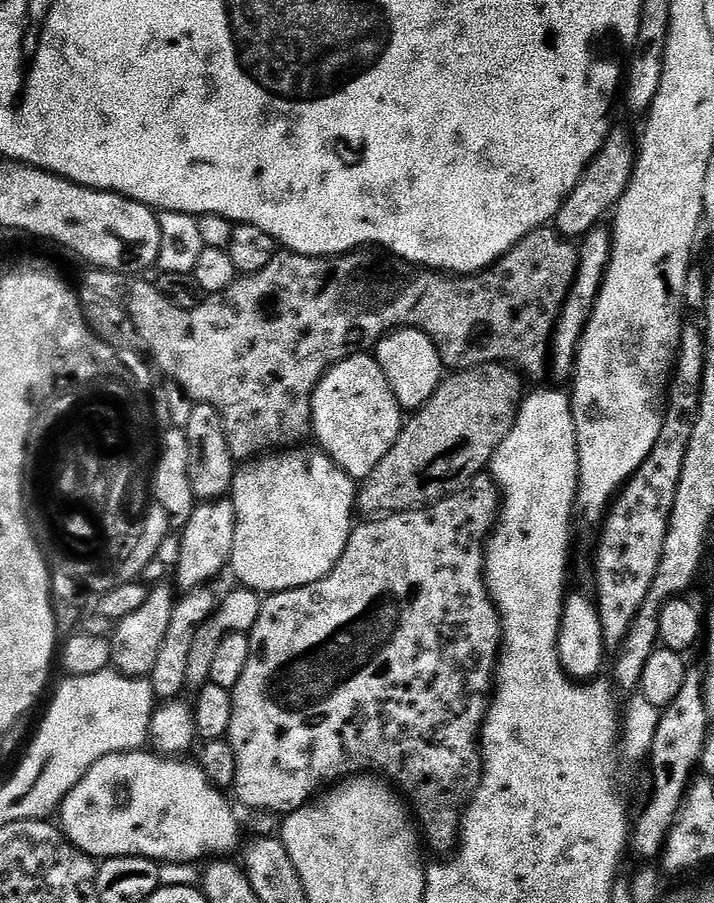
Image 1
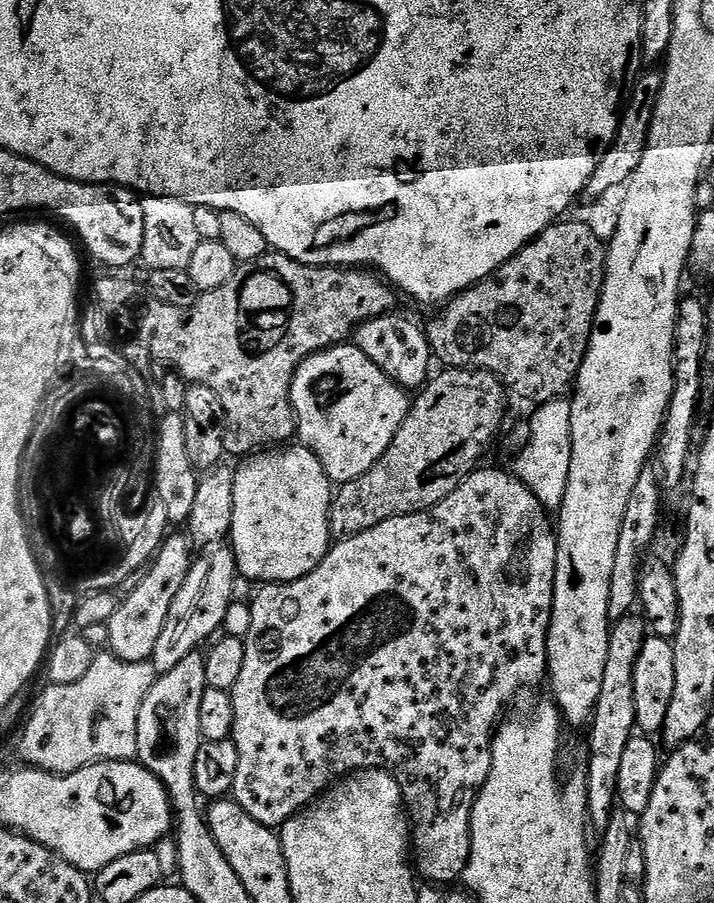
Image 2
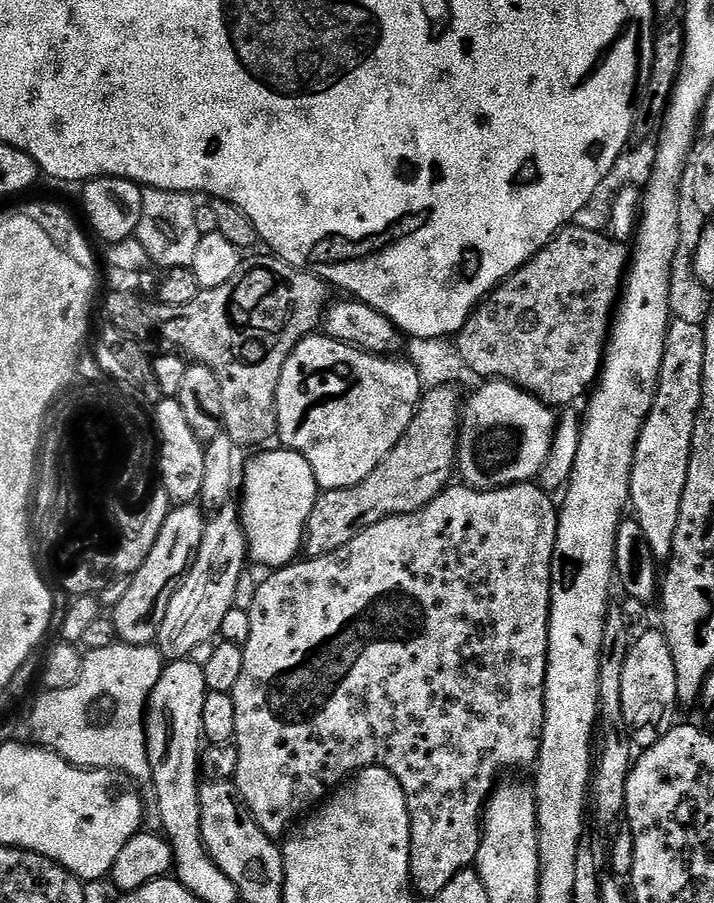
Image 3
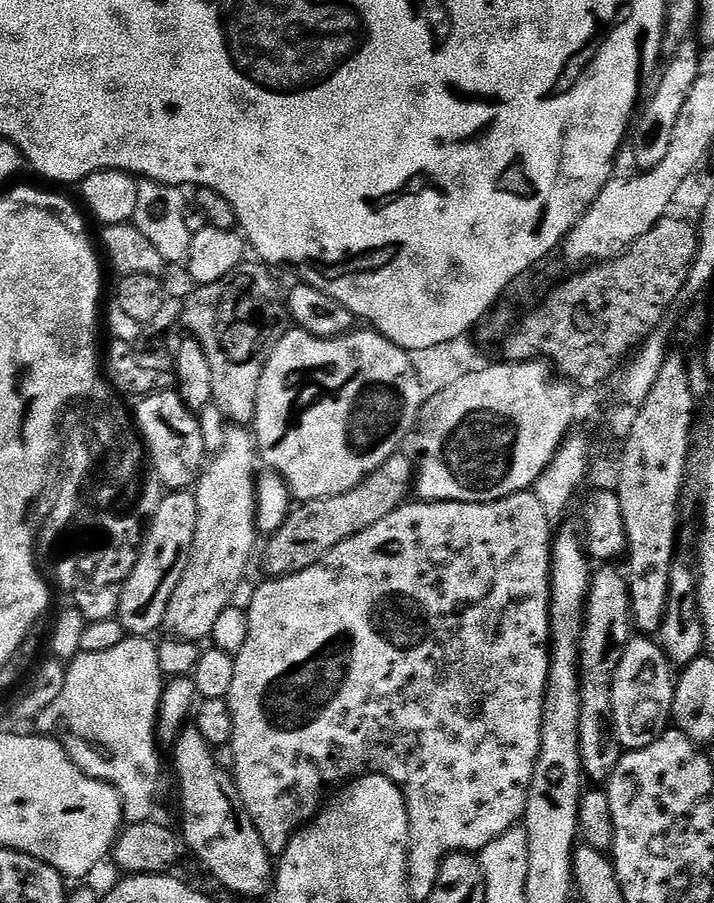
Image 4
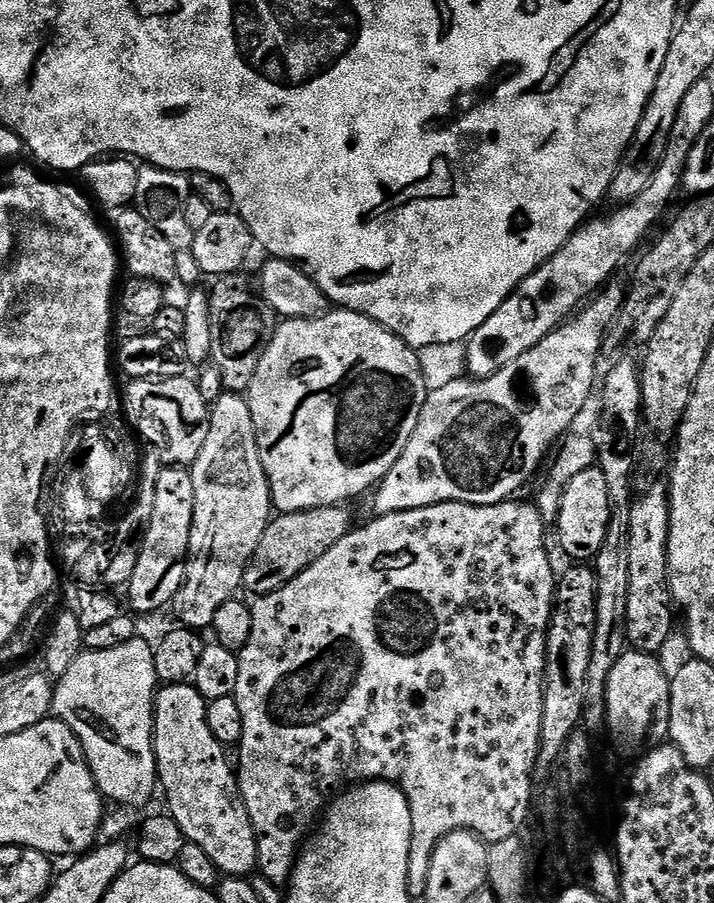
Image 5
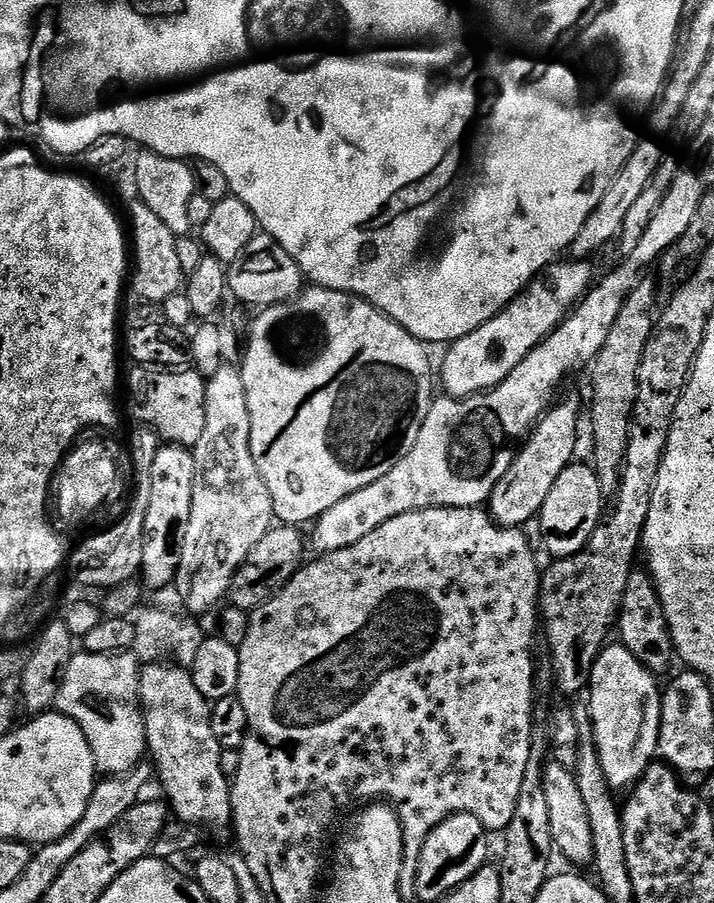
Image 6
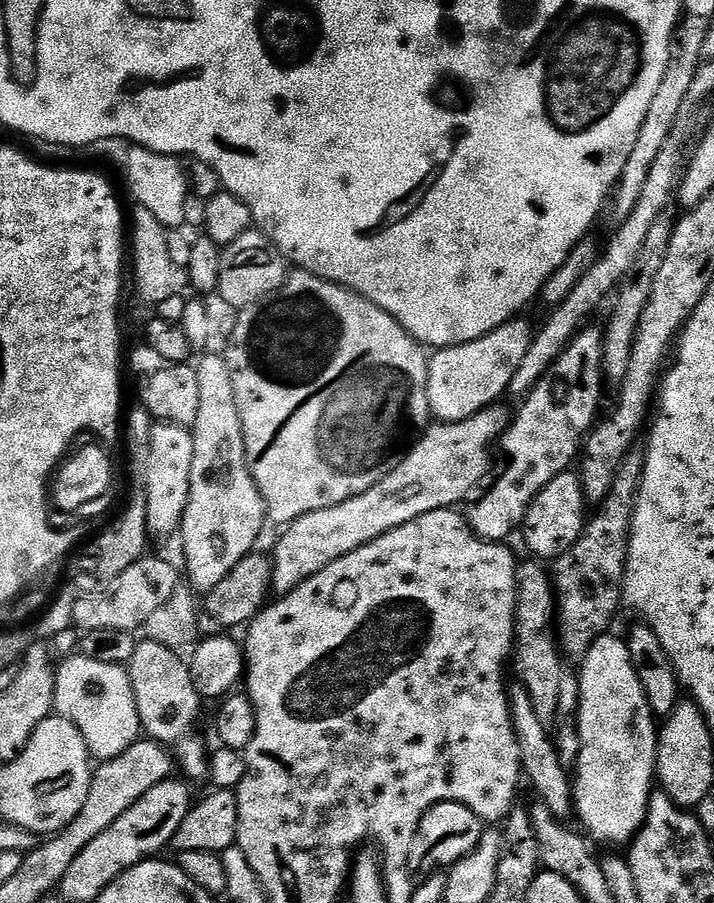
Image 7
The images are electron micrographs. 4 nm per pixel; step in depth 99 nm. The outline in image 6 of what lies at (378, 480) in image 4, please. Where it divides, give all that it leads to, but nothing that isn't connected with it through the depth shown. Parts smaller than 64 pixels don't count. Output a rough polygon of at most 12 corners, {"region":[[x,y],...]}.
{"region":[[273,526],[250,550],[228,590],[251,613],[305,563],[306,536]]}

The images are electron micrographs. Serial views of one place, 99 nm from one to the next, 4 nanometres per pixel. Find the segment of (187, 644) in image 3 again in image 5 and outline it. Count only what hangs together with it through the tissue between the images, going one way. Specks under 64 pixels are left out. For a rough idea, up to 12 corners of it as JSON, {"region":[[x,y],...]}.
{"region":[[243,395],[211,405],[190,466],[188,569],[170,608],[213,627],[272,491]]}

